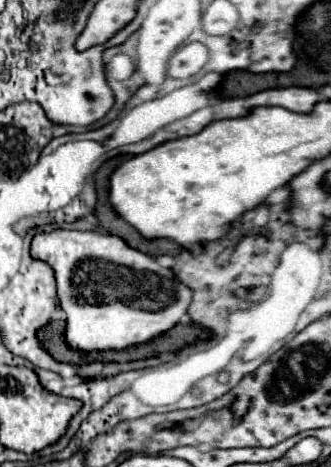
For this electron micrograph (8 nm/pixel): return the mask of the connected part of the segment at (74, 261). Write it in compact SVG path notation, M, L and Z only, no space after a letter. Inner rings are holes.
M53 229L31 241L31 259L45 261L57 281L57 301L65 311L65 343L73 351L109 351L141 345L163 335L187 313L191 289L183 287L153 257L99 231Z

